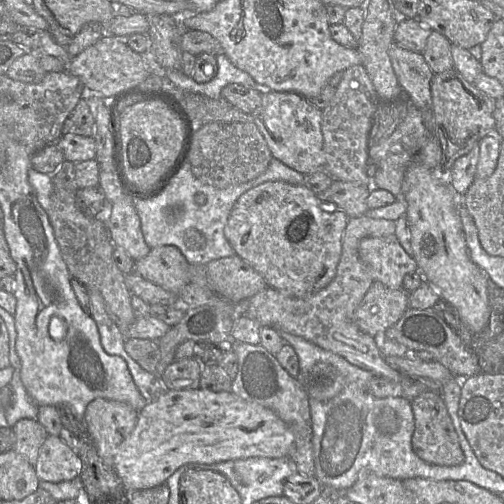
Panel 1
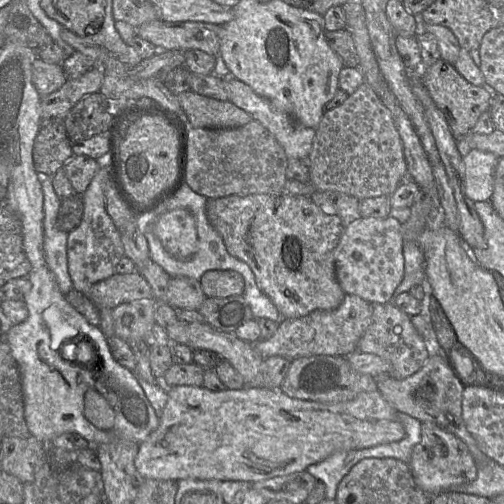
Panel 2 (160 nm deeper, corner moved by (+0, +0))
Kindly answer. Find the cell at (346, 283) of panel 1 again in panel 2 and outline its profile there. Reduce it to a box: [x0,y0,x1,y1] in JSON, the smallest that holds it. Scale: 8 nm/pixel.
[376,356,488,462]

